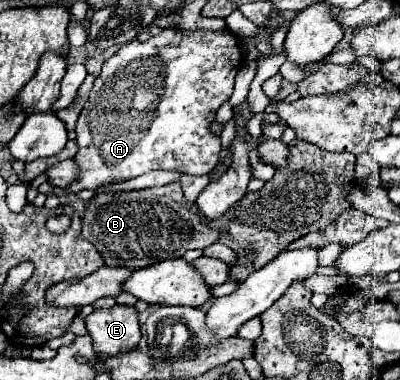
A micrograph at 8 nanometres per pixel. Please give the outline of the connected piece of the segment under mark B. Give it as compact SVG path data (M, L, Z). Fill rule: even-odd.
M297 142L291 148L289 166L277 168L275 176L265 182L265 186L259 192L247 192L247 196L227 214L223 214L219 220L207 220L201 214L197 214L197 206L187 204L181 192L179 184L167 184L159 188L147 188L147 190L133 190L133 192L117 192L117 194L101 194L89 202L89 208L83 216L83 238L95 244L95 248L105 258L107 266L125 266L125 268L143 268L151 266L169 258L181 258L191 248L205 248L215 242L221 242L229 248L233 248L239 256L239 266L233 270L233 278L243 282L245 274L251 270L245 268L243 254L247 244L255 242L257 256L253 270L265 266L271 258L275 258L279 252L283 252L293 240L297 240L303 234L323 230L329 226L341 212L349 210L349 202L345 198L345 188L341 182L353 182L353 170L355 170L355 156L349 152L325 152L309 142Z

